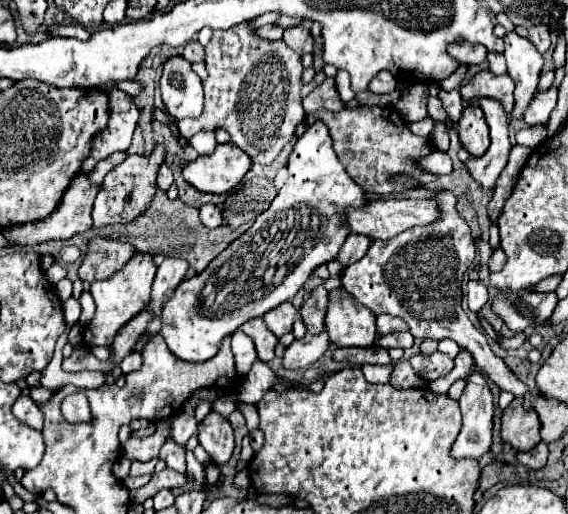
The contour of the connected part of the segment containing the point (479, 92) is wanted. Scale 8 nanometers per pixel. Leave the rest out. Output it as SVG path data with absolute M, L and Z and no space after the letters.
M480 70L474 74L468 84L460 88L464 102L474 102L478 98L494 98L502 104L504 112L510 114L514 106L514 80L508 74L494 76L488 70Z

